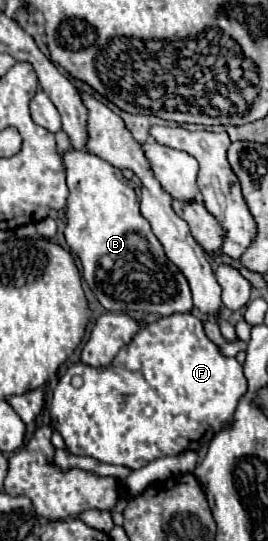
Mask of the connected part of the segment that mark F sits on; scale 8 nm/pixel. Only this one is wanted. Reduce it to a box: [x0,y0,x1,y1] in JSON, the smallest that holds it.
[50,313,248,469]

